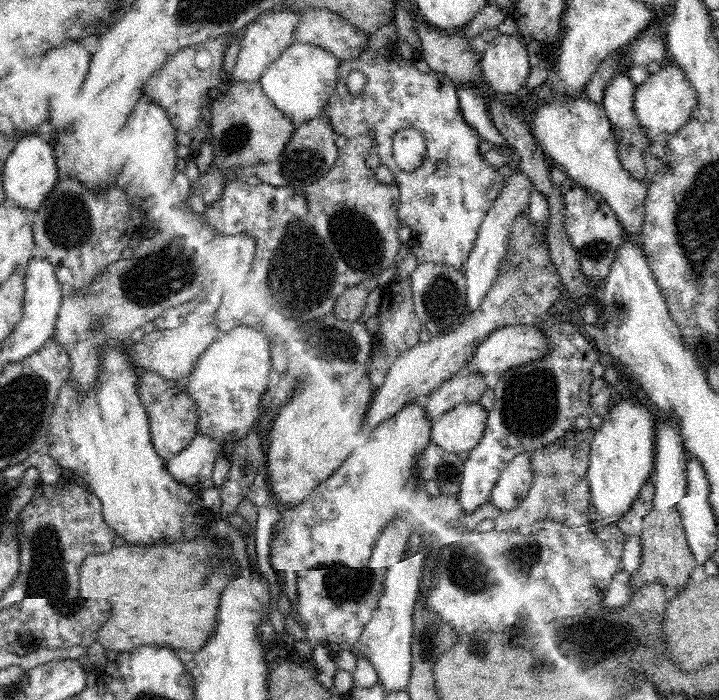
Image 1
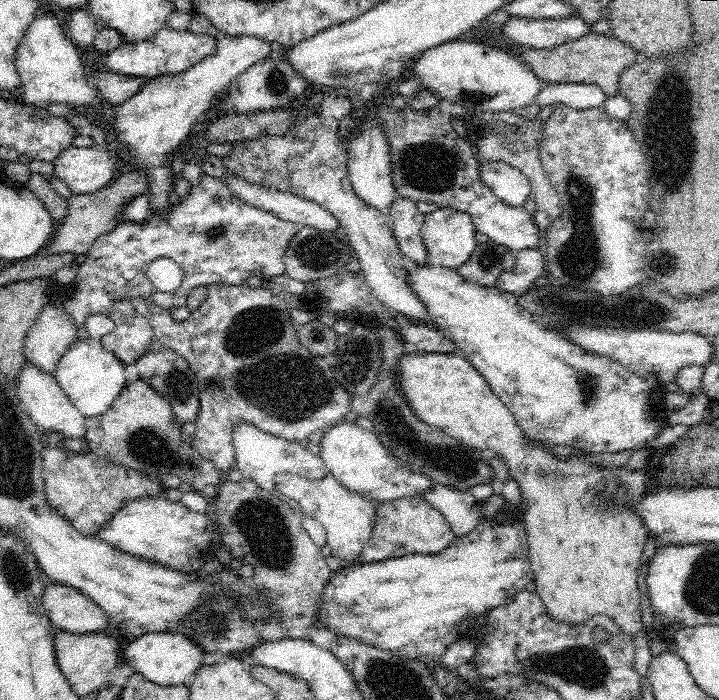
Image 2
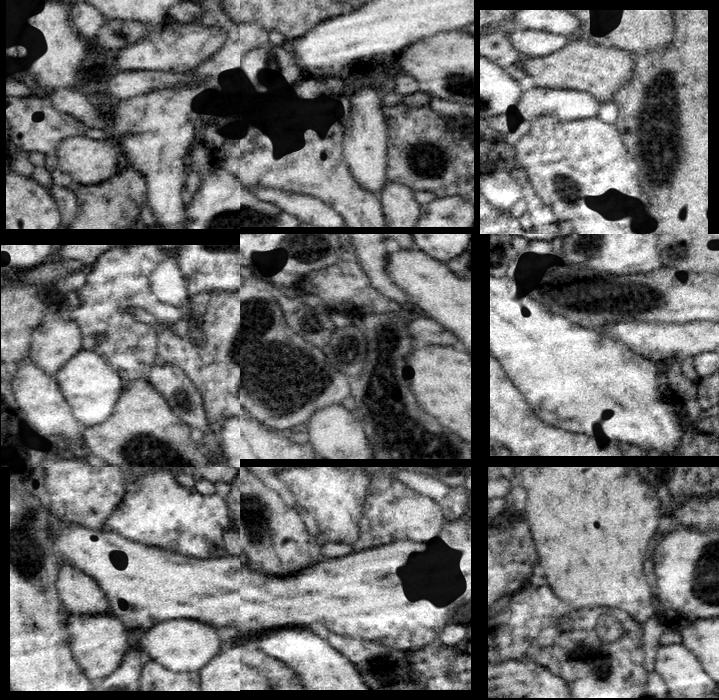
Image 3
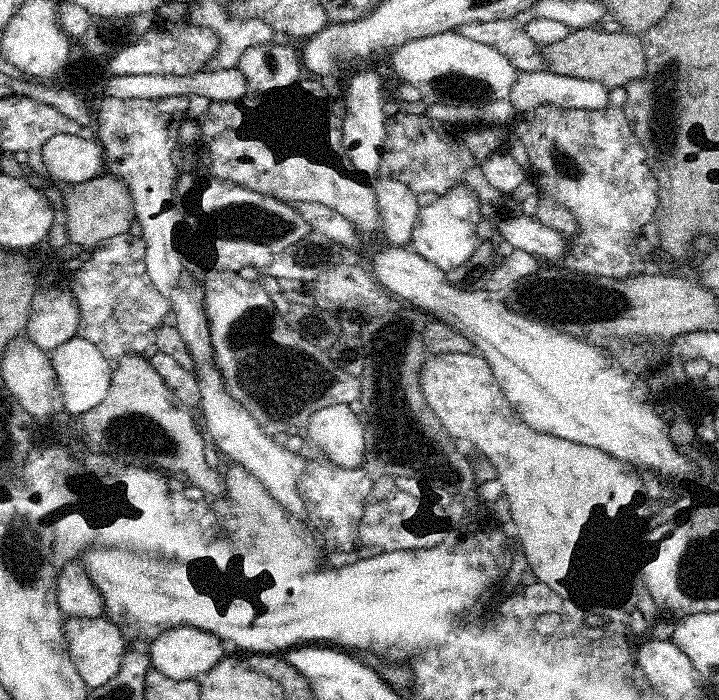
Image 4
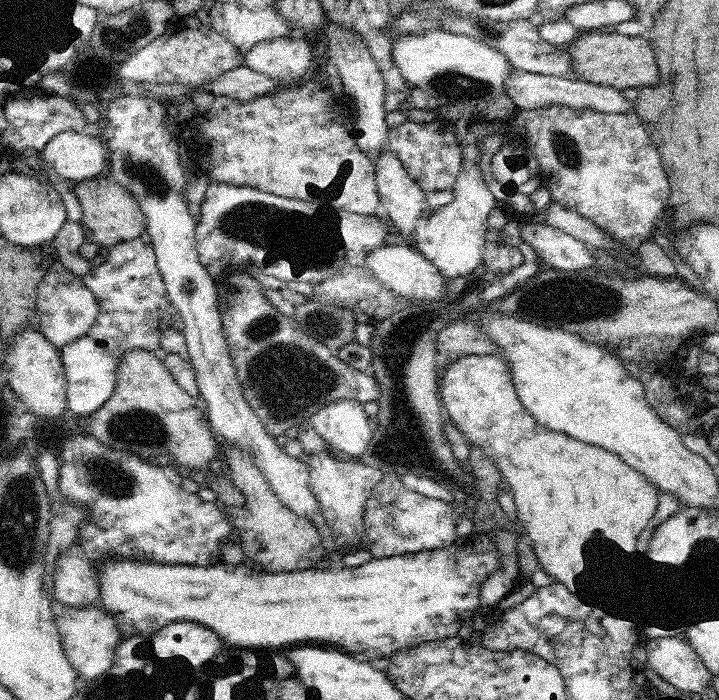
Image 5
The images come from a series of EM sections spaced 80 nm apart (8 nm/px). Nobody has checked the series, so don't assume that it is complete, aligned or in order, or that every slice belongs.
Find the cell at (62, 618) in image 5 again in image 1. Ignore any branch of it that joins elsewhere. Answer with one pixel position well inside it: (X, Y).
(22, 95)

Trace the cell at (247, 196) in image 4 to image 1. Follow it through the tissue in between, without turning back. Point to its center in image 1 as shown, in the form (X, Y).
(443, 203)

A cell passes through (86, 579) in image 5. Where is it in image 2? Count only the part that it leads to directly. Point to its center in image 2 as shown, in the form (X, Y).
(68, 610)

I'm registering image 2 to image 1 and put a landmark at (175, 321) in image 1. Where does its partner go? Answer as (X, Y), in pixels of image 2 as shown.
(315, 525)

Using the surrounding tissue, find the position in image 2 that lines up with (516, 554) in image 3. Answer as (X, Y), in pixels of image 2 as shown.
(508, 557)

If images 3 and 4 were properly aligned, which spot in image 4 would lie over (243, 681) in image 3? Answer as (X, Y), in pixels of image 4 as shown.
(259, 694)

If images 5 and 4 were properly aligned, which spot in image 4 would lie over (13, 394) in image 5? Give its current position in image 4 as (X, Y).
(6, 392)

